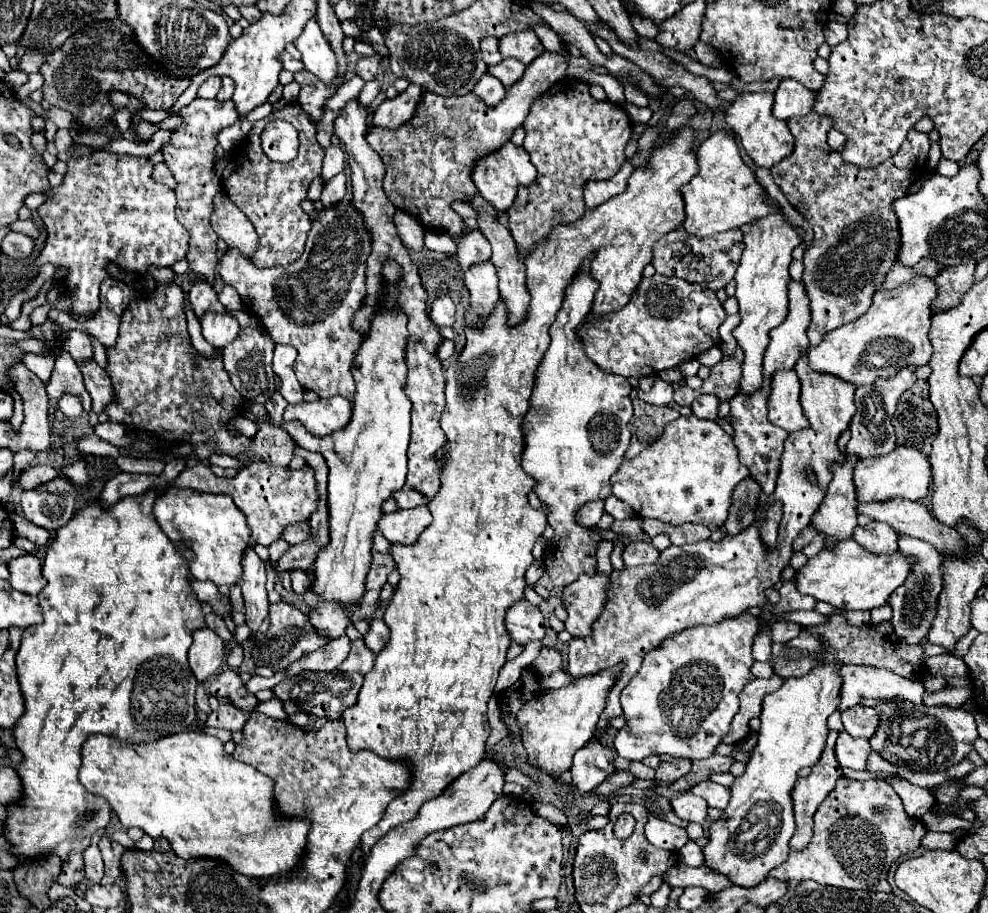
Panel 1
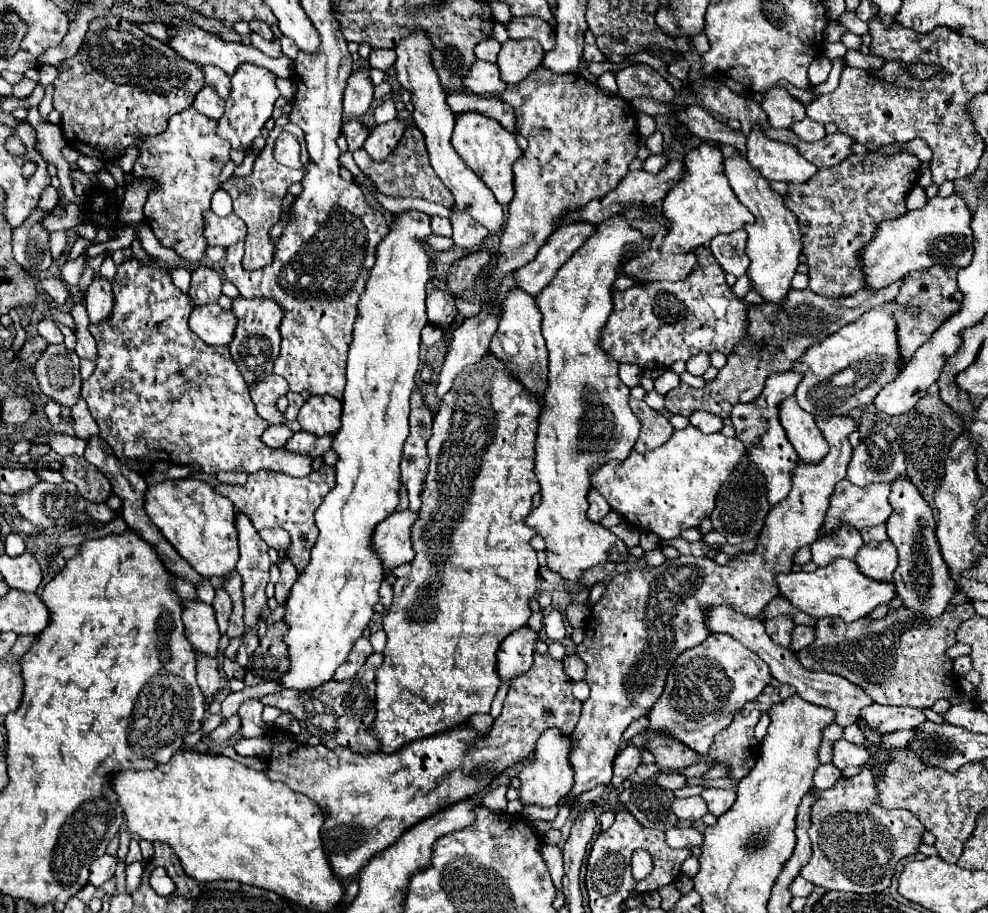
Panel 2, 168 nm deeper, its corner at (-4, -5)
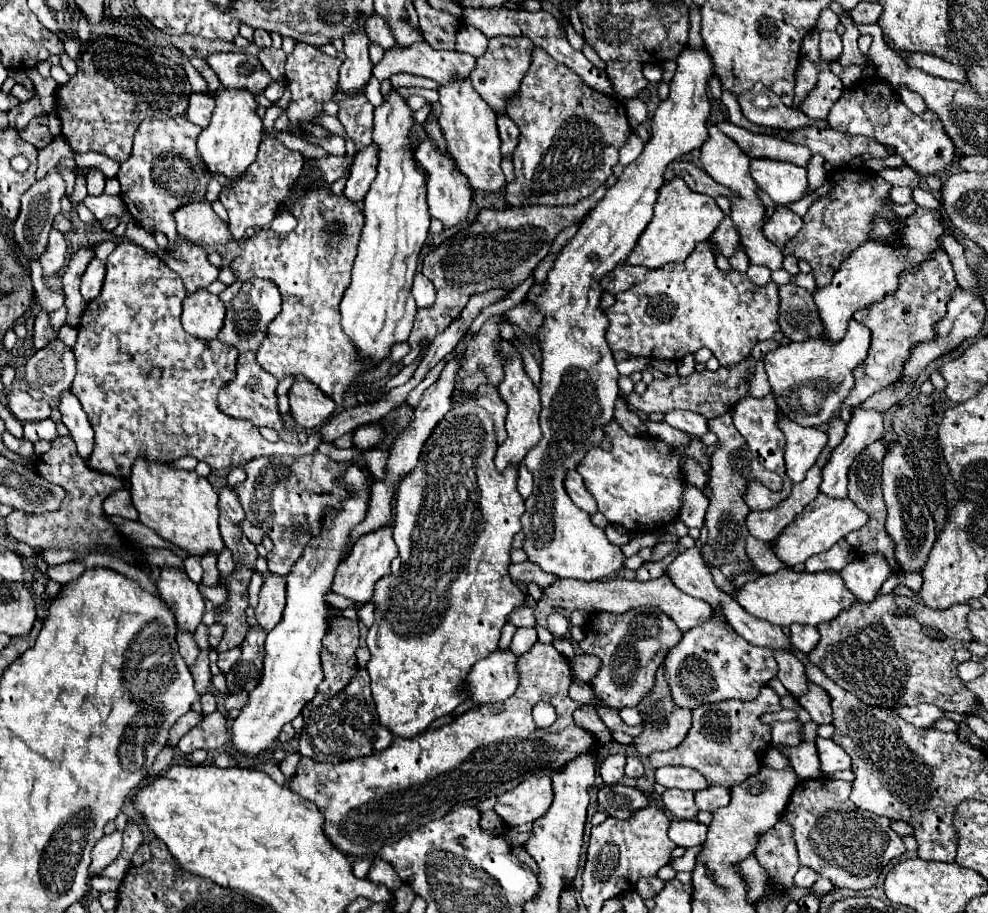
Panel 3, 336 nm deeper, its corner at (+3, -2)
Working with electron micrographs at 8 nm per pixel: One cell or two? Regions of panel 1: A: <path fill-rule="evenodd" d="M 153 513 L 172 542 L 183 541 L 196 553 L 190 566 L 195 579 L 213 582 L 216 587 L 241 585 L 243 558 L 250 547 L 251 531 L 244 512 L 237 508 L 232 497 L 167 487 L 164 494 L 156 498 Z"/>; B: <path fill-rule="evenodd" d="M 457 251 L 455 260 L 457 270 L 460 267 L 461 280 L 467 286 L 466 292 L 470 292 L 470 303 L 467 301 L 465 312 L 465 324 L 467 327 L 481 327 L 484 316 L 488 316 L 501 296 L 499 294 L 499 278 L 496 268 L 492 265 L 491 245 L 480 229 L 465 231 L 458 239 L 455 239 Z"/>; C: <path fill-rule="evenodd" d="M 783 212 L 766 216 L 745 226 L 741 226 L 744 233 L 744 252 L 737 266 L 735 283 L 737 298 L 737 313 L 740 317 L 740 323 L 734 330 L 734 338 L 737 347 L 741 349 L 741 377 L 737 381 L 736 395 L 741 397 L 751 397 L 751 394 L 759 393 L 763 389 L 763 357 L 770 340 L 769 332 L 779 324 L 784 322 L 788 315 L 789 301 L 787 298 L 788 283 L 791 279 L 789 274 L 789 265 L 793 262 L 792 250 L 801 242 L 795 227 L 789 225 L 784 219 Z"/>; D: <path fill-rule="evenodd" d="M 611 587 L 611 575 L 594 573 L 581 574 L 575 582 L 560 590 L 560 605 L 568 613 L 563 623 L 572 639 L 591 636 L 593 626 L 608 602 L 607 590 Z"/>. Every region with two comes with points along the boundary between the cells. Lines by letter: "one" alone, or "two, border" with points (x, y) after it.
A: one
B: two, border (489, 261), (473, 265), (461, 274)
C: one
D: one

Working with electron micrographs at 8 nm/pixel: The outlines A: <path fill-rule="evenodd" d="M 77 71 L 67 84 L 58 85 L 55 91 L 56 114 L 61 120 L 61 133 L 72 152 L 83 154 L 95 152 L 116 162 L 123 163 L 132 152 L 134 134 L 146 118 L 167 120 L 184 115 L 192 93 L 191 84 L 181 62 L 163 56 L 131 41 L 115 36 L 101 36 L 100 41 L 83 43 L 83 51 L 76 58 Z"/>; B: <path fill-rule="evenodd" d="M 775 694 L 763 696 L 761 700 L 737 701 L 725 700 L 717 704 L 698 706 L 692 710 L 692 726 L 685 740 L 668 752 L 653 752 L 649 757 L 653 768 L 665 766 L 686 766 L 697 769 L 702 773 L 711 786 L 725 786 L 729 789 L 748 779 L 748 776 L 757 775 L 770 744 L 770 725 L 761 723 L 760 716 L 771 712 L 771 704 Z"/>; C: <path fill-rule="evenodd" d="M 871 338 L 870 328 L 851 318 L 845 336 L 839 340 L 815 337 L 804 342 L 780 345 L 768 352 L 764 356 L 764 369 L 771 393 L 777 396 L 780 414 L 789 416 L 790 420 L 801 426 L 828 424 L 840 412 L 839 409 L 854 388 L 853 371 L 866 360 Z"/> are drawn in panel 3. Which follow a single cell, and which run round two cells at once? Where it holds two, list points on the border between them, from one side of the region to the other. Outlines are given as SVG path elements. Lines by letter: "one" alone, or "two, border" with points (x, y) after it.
A: one
B: one
C: one

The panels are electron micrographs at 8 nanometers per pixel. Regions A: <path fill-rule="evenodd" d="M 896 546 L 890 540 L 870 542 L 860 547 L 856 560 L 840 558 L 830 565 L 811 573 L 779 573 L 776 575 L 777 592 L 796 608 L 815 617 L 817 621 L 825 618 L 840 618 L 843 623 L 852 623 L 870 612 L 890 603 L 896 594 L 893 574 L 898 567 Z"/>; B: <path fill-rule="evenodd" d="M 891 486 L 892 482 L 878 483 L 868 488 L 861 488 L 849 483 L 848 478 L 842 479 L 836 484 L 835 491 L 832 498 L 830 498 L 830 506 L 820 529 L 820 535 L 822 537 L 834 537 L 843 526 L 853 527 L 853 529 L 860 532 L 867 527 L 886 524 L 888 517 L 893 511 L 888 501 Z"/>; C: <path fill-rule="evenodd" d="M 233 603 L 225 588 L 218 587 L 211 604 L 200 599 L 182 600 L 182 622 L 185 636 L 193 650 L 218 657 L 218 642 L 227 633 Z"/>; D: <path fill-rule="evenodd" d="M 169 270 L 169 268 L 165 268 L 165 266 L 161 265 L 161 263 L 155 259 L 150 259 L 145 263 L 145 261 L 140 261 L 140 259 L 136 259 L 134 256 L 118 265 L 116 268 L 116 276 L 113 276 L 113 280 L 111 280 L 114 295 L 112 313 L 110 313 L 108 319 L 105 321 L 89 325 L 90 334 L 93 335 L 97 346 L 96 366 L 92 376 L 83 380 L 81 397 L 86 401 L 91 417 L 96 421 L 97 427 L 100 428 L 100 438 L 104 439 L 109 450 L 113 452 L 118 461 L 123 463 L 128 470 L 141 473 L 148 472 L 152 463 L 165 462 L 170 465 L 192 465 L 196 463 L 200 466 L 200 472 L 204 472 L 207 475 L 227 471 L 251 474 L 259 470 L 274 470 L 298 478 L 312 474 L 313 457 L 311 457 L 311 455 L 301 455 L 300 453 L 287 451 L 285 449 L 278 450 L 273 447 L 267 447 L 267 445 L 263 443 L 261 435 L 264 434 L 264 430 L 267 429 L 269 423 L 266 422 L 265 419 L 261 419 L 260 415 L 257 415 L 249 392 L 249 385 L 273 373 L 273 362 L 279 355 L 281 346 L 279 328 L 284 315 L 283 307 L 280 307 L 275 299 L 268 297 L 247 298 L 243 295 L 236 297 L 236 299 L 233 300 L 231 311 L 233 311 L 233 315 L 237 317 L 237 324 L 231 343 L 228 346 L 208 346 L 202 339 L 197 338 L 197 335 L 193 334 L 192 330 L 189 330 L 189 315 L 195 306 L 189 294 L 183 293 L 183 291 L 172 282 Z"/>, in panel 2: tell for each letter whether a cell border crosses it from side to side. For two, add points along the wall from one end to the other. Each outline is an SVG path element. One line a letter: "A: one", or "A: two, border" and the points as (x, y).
A: two, border (856, 560), (855, 564), (859, 570), (874, 581), (892, 582)
B: one
C: two, border (211, 604), (215, 620), (220, 636)
D: two, border (228, 346), (235, 365), (248, 385)

